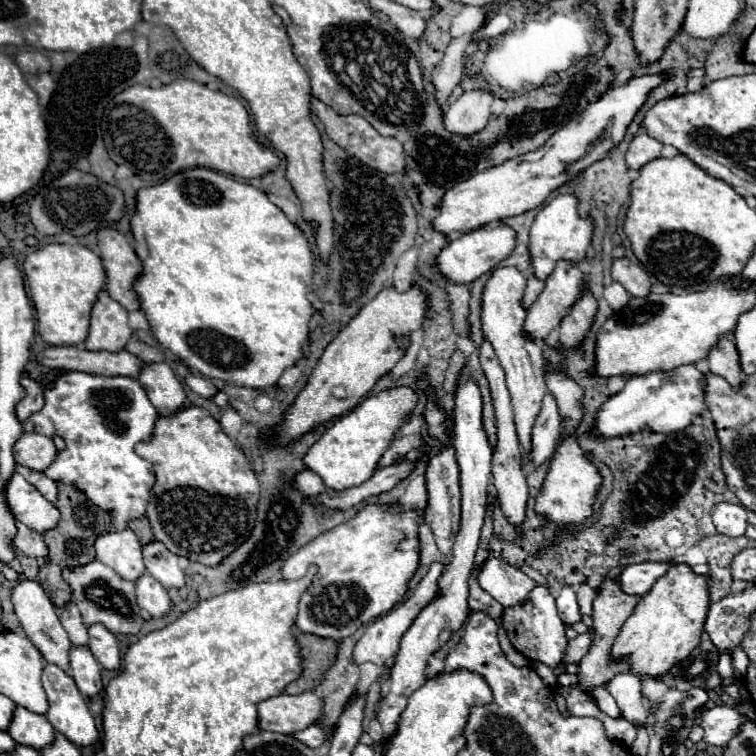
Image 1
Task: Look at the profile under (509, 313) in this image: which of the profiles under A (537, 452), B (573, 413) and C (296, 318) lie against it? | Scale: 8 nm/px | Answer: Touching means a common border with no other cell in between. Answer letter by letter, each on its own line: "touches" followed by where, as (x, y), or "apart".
A: touches (534, 422)
B: touches (545, 382)
C: apart

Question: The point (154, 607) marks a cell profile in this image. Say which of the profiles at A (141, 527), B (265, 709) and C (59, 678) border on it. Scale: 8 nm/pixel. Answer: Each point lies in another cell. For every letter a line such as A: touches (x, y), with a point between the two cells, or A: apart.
A: apart
B: apart
C: apart

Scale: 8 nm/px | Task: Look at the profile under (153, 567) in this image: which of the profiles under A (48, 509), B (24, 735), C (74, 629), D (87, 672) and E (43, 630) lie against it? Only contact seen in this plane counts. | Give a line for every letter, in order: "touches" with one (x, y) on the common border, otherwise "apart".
A: apart
B: apart
C: apart
D: apart
E: apart

